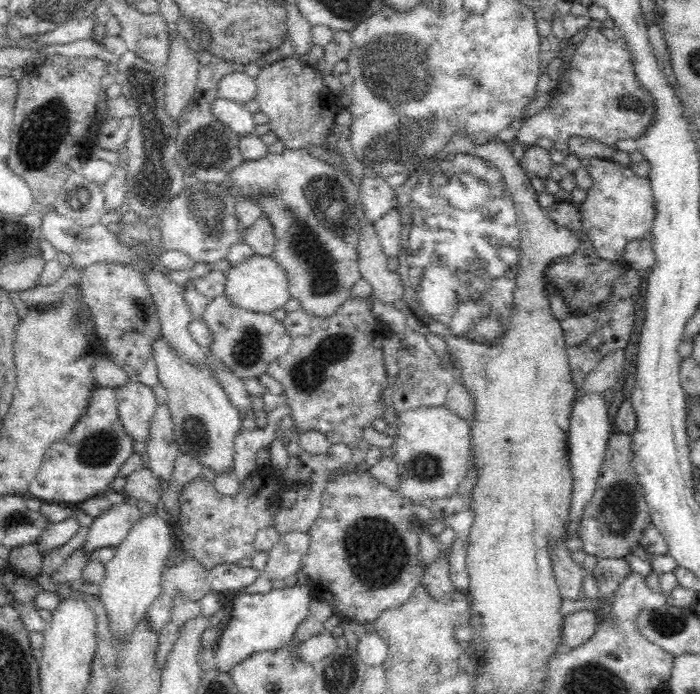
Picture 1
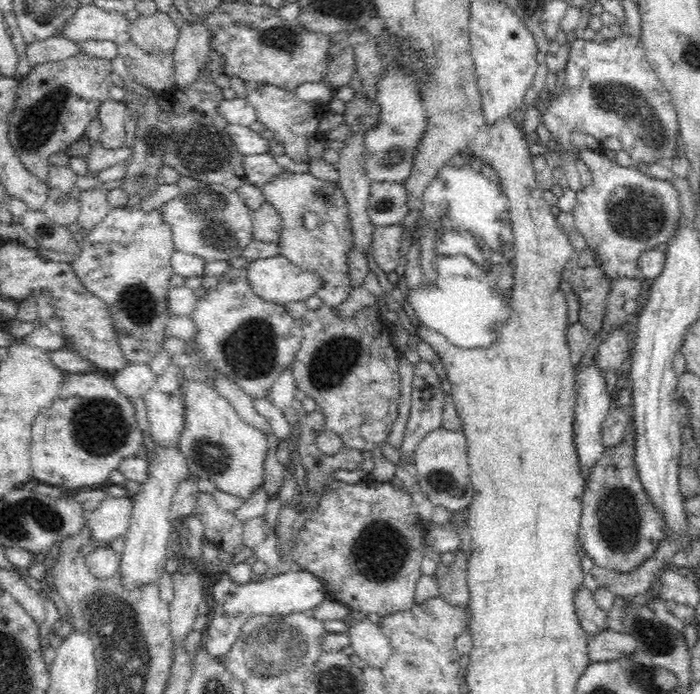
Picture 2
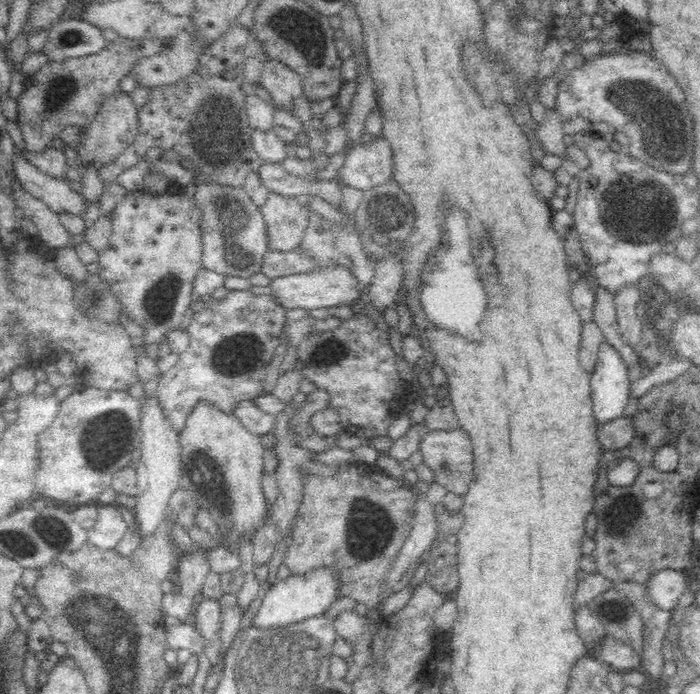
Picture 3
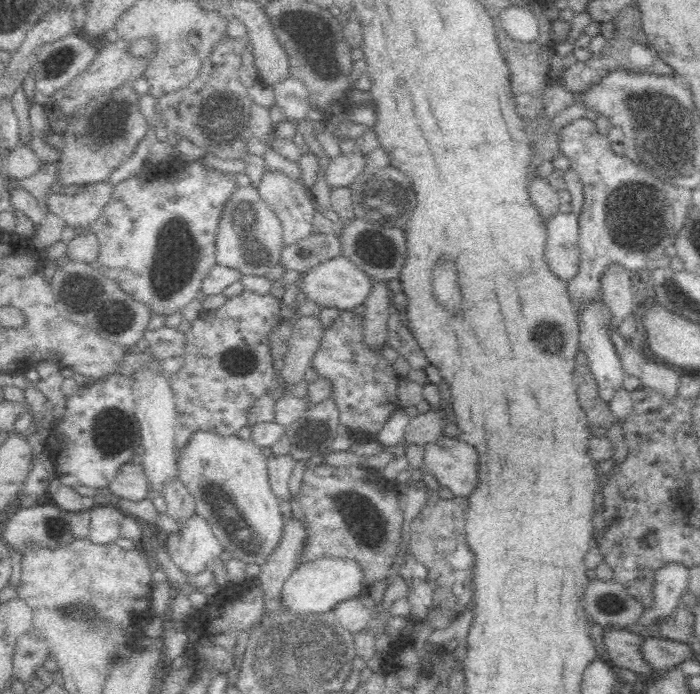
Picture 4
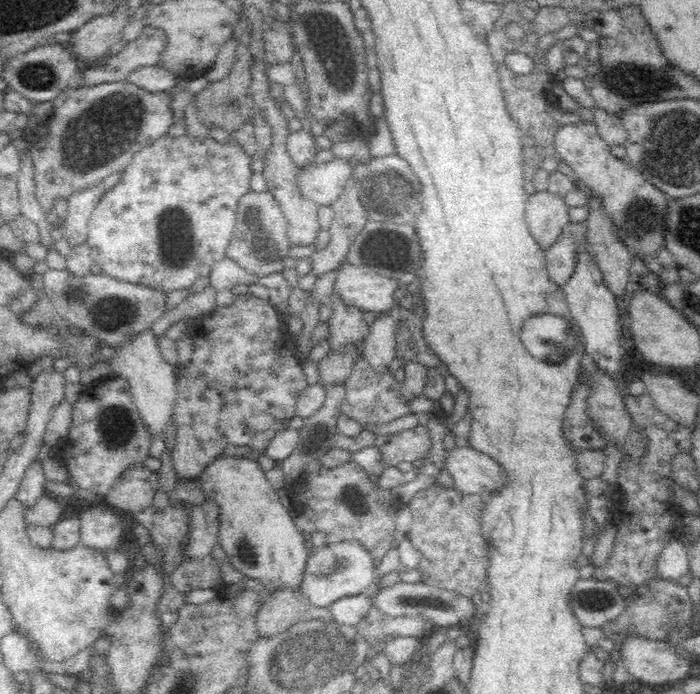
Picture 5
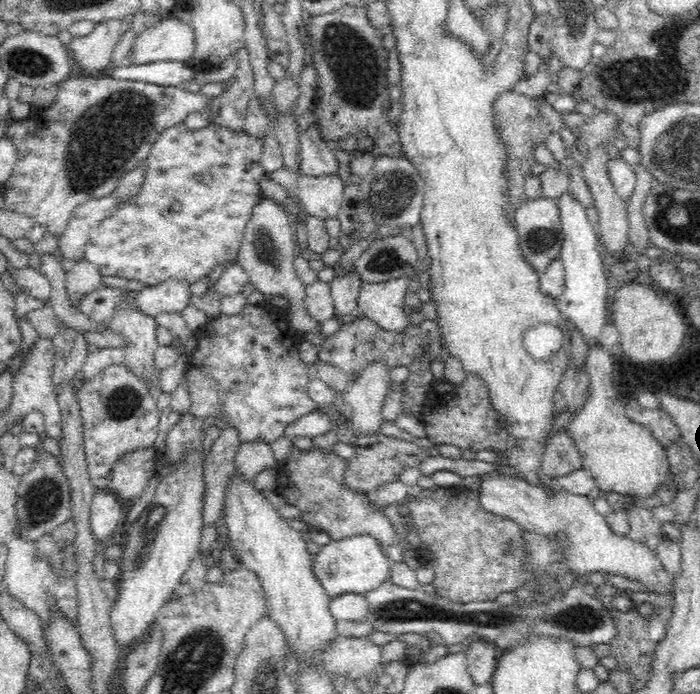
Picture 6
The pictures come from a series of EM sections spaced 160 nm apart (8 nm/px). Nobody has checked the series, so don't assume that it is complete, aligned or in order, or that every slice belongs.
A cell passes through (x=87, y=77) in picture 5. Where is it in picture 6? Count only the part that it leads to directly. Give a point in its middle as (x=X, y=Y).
(x=171, y=40)

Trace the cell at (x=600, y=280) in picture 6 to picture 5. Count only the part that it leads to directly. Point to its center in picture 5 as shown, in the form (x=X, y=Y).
(x=593, y=307)

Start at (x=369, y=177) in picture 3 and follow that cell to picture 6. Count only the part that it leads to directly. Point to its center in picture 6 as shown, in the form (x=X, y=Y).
(x=322, y=197)

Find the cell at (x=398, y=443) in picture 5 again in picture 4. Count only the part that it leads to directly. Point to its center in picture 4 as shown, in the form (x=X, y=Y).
(x=424, y=429)

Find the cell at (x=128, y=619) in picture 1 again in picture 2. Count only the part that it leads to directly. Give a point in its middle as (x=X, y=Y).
(x=142, y=563)

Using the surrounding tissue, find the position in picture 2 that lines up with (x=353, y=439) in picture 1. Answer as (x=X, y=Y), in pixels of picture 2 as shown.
(x=365, y=448)

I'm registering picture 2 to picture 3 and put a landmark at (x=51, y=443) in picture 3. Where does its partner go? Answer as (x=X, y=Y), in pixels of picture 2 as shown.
(x=45, y=421)

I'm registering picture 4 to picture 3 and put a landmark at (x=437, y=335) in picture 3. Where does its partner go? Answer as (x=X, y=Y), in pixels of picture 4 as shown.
(x=427, y=329)

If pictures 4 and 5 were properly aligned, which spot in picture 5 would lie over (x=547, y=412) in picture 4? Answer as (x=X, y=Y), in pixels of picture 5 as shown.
(x=545, y=413)

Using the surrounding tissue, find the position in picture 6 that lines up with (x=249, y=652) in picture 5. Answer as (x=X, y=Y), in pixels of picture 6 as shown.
(x=249, y=648)

